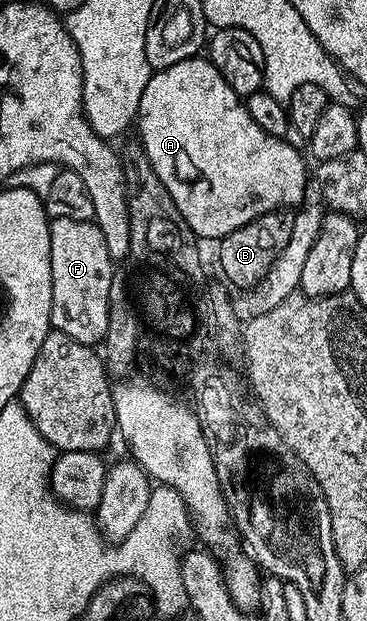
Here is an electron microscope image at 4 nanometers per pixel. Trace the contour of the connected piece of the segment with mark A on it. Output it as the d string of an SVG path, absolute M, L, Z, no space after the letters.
M208 57L179 60L173 68L152 71L139 100L137 118L139 126L141 122L139 141L155 176L163 180L163 188L171 192L175 208L179 208L198 239L220 240L267 212L297 208L306 201L305 189L311 186L310 171L309 174L305 171L306 155L293 146L285 150L286 139L263 132L251 120L242 95L236 94L231 84L223 80L219 68Z

